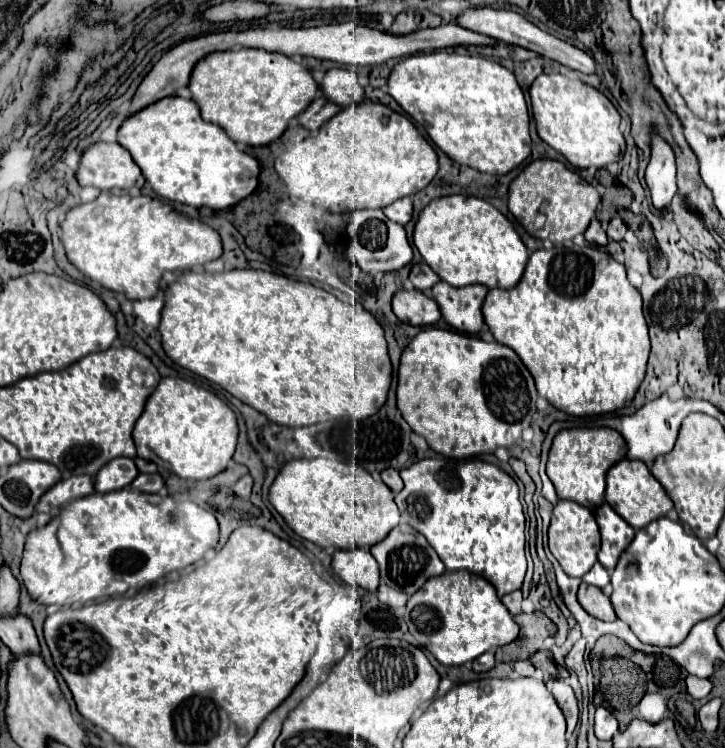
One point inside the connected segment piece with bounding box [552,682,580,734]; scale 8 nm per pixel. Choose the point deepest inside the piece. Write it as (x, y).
(562, 692)

